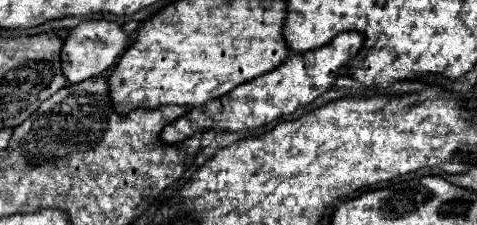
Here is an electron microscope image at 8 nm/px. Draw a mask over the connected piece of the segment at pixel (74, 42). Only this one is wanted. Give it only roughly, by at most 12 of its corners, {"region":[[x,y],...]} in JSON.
{"region":[[109,20],[81,22],[61,50],[67,84],[107,72],[127,50]]}

